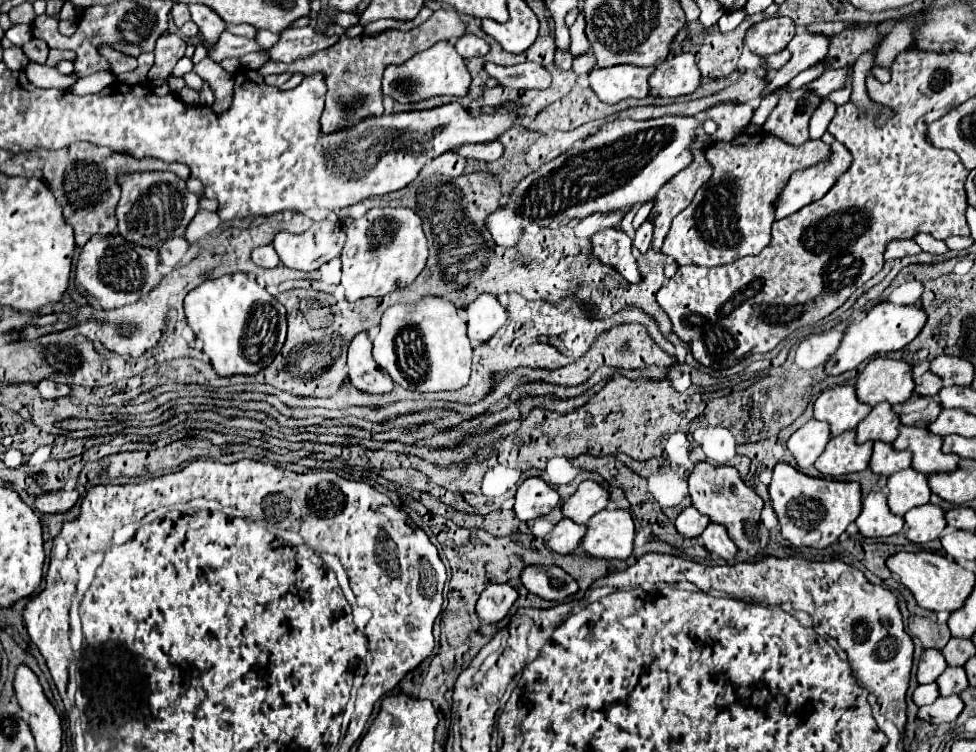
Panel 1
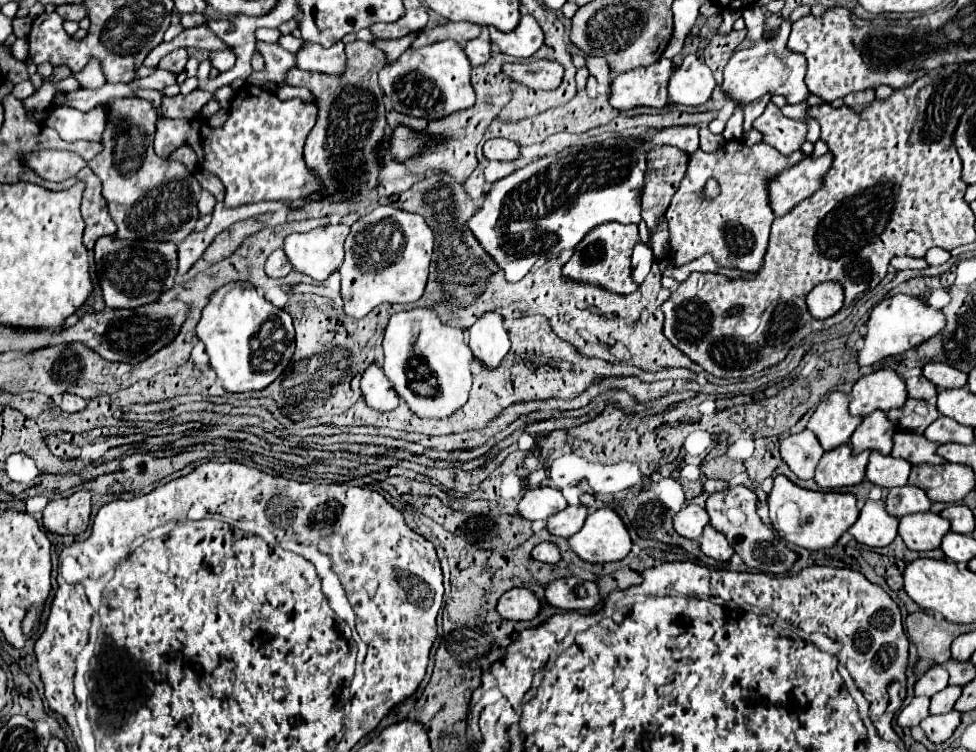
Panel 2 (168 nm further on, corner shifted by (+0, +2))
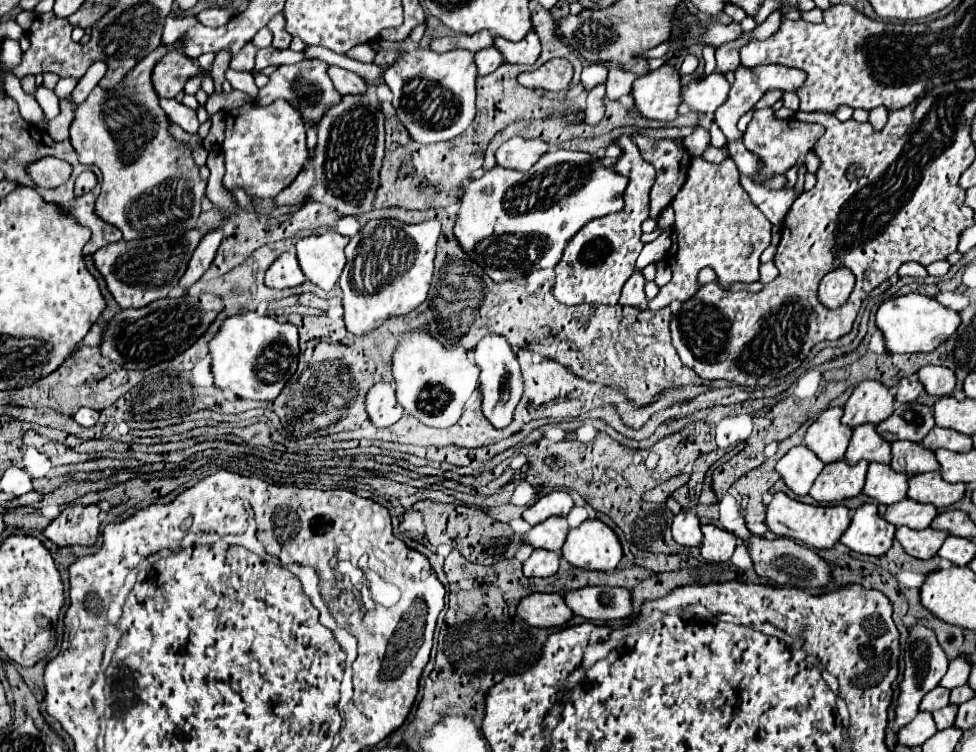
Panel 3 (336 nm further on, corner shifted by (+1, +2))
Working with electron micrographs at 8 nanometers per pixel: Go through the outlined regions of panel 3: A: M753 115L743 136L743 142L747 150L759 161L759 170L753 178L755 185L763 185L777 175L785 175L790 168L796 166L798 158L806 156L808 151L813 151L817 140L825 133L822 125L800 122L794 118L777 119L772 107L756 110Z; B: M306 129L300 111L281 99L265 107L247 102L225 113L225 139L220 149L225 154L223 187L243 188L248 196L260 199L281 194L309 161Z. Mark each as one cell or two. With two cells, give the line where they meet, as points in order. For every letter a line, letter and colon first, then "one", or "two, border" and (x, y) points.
A: one
B: one

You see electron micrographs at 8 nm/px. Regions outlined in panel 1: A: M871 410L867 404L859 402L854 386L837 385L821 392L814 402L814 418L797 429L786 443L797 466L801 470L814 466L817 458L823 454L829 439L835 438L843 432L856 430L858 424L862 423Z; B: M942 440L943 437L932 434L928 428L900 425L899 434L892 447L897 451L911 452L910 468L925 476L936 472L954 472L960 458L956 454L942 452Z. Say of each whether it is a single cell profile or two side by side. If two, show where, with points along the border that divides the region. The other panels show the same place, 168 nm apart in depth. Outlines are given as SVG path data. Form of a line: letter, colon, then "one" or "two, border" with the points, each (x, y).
A: two, border (814, 418), (827, 423), (830, 438)
B: one

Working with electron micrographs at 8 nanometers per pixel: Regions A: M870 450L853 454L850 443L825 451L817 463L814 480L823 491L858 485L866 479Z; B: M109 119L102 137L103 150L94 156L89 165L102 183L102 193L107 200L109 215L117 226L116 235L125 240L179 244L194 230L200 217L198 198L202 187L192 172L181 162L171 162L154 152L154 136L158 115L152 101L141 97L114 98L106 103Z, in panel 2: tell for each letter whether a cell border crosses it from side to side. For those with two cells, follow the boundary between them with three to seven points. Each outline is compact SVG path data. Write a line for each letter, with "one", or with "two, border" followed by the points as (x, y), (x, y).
A: one
B: one

